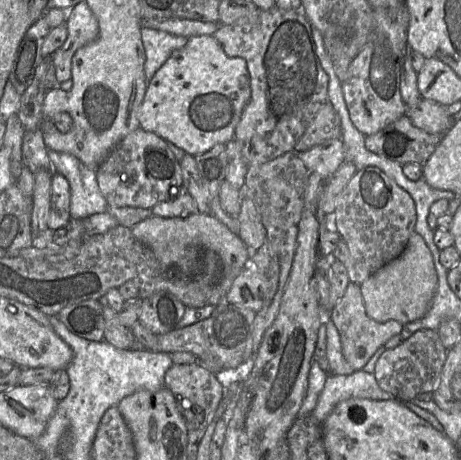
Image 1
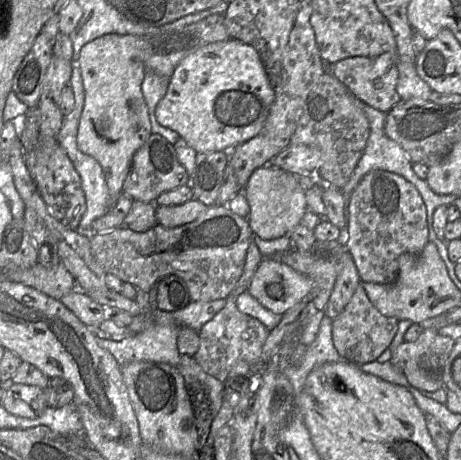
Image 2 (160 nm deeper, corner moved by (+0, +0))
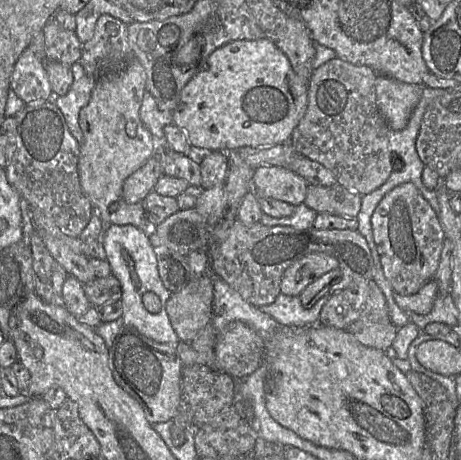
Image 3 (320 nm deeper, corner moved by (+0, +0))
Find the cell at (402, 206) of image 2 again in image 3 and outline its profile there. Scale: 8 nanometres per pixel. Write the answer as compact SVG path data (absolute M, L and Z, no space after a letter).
M404 183L388 192L373 212L371 225L384 276L394 292L415 294L434 278L445 236L436 212L414 184Z

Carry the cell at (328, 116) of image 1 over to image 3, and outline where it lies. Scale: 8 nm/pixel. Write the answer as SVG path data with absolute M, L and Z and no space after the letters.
M335 57L314 69L308 82L308 103L305 114L293 130L288 141L288 144L290 144L297 153L322 164L326 169L328 169L336 179L337 184L361 196L371 193L372 191L381 187L388 180L391 173L394 170L400 170L403 164L402 160L399 159L395 154L392 154L390 150L389 135L391 130L380 114L376 104L375 81L377 75L378 73L367 65L354 65L338 57Z

